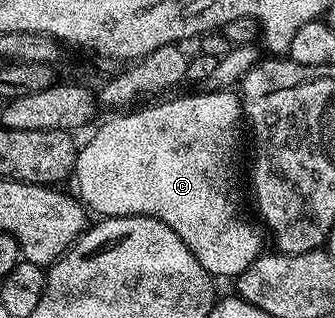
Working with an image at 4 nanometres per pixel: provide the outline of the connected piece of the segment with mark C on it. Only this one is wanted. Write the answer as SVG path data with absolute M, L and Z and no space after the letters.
M215 92L219 93L195 93L192 97L175 97L172 101L163 101L160 105L151 105L148 109L139 109L136 113L123 111L119 113L121 114L120 117L109 118L84 145L82 142L75 159L73 182L75 181L76 187L79 188L79 193L77 192L78 200L82 201L92 214L99 213L95 215L103 219L109 217L152 217L157 219L168 225L173 231L177 231L177 235L181 235L185 247L189 247L189 251L193 251L197 263L201 263L201 267L205 267L205 271L211 274L212 278L231 277L231 279L235 279L245 271L245 267L249 267L249 263L253 263L264 252L264 230L258 224L255 226L247 218L247 213L243 210L243 185L235 178L235 164L239 161L239 128L242 125L244 128L245 125L243 102L238 92Z

